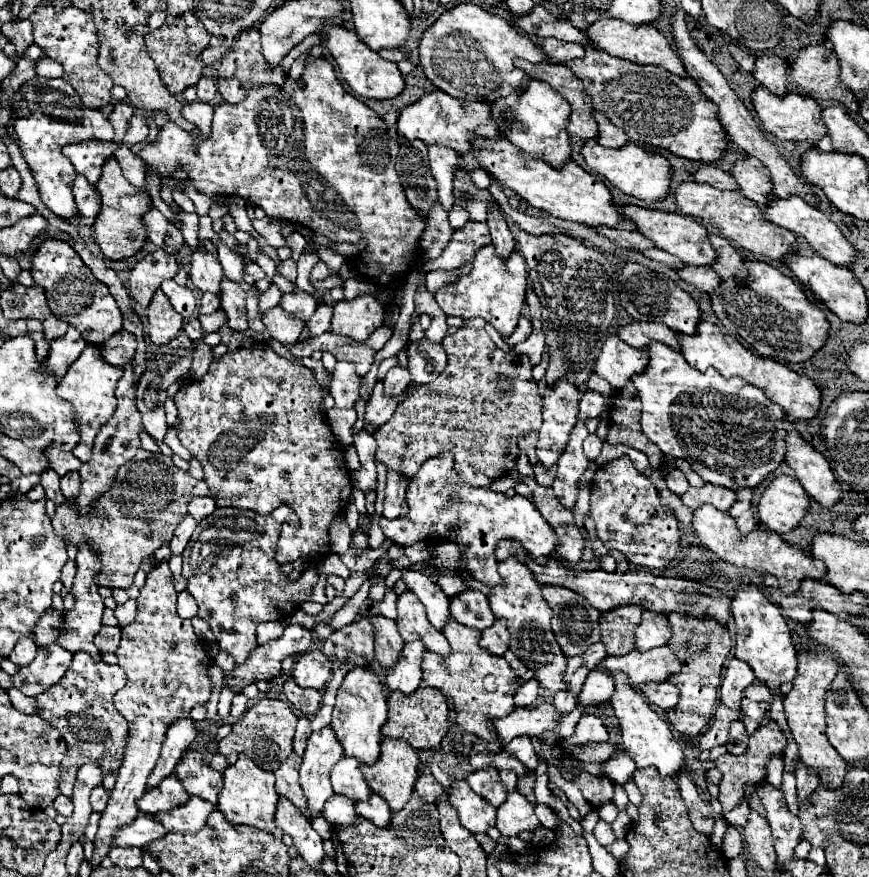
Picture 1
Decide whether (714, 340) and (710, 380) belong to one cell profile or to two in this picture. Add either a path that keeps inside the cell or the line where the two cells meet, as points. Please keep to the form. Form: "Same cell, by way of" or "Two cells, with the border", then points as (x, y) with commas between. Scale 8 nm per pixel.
Two cells, with the border (680, 351), (685, 361), (691, 367), (697, 369), (697, 371), (705, 372), (708, 368), (715, 368), (723, 377), (731, 378), (737, 376), (750, 383)

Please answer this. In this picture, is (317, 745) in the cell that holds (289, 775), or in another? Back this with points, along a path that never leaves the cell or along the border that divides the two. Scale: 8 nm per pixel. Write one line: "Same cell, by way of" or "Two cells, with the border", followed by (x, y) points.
Two cells, with the border (302, 756), (301, 768), (299, 769), (300, 784), (303, 788), (303, 791), (305, 792), (305, 795), (307, 796), (308, 812), (311, 814), (312, 817)

